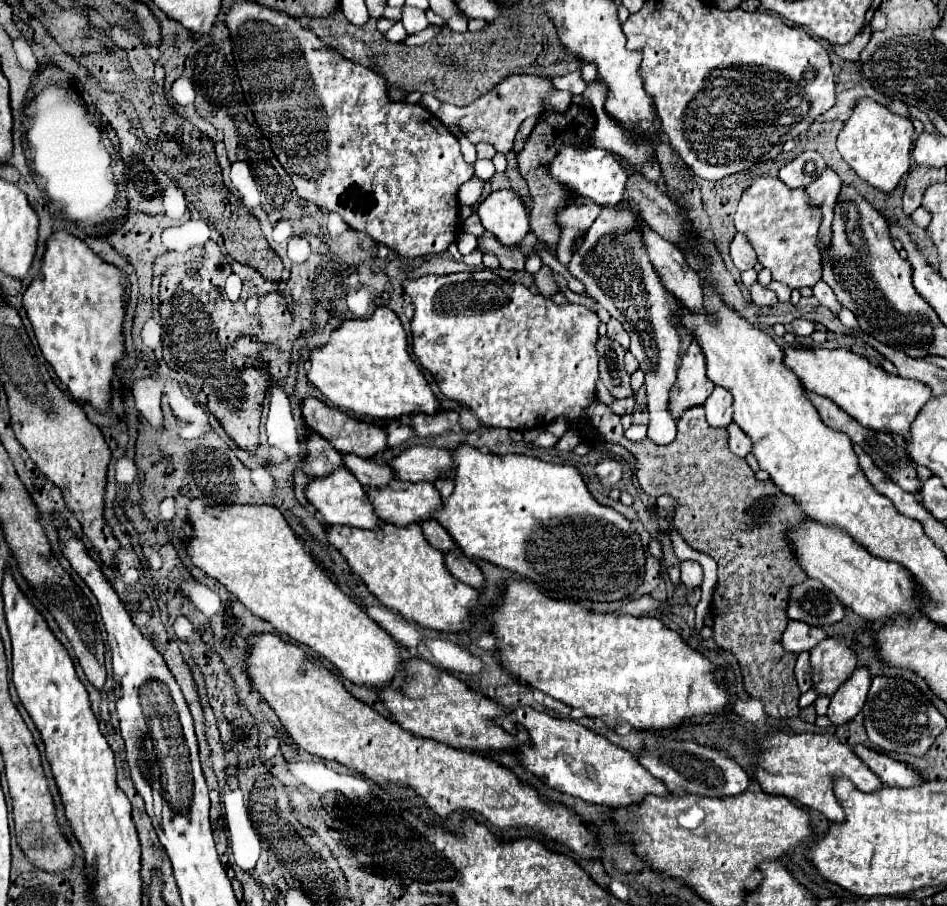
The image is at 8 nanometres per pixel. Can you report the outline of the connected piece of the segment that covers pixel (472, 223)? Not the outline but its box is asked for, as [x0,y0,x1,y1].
[463,213,485,238]

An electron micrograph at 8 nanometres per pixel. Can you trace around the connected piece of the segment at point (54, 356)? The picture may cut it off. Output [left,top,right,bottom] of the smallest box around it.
[23,232,127,414]

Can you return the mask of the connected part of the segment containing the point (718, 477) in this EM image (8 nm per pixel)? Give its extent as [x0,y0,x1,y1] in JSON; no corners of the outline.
[589,402,809,718]

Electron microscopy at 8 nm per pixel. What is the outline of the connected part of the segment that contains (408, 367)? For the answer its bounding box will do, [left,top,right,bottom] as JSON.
[307,308,441,422]

